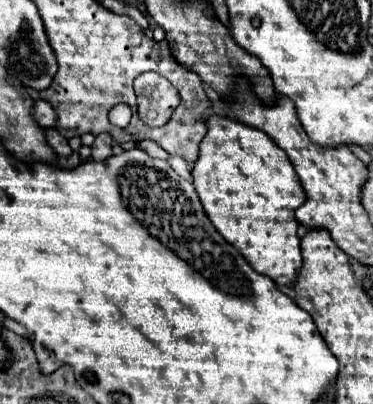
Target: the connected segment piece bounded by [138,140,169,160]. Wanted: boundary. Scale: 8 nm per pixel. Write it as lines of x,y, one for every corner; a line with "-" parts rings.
142,141
138,144
138,147
146,151
151,157
163,160
167,160
169,158
169,154
154,141

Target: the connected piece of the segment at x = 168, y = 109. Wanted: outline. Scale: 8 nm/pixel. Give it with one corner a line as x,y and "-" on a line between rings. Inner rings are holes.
152,71
136,77
134,91
138,97
138,113
150,127
164,125
180,103
180,95
172,87
172,83

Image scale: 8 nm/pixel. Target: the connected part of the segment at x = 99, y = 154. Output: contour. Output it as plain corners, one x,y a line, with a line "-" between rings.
102,133
102,135
96,135
94,143
92,143
92,159
106,159
112,155
112,135
108,133

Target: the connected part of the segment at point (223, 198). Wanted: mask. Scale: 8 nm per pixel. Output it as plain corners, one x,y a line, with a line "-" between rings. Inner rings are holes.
212,115
206,119
206,127
208,133
200,143
200,157
194,163
192,179
208,219
214,223
218,233
246,257
254,271
268,275
276,285
292,285
302,269
300,239
296,233
298,221
294,211
306,201
306,195
288,155
266,133
234,119

